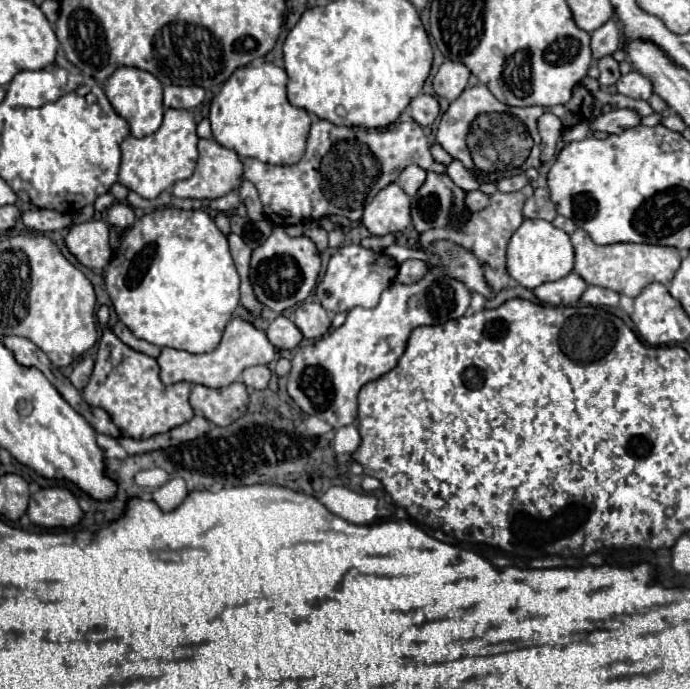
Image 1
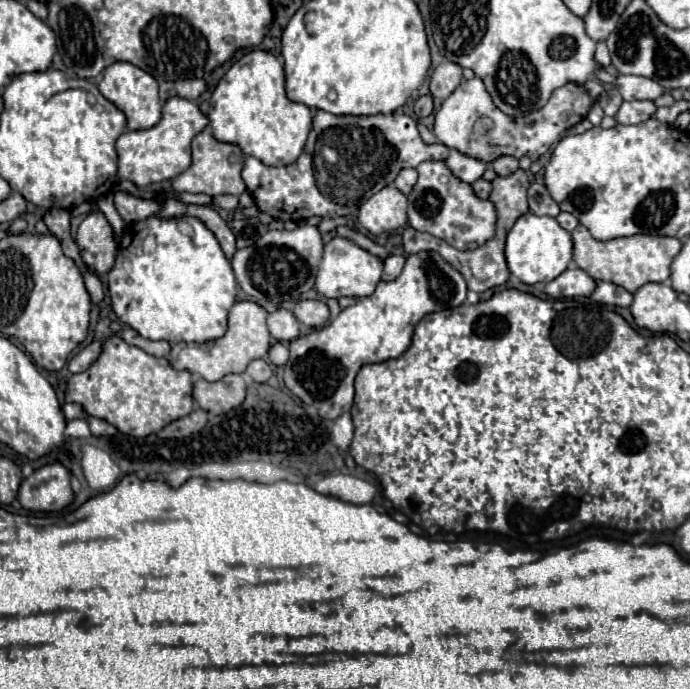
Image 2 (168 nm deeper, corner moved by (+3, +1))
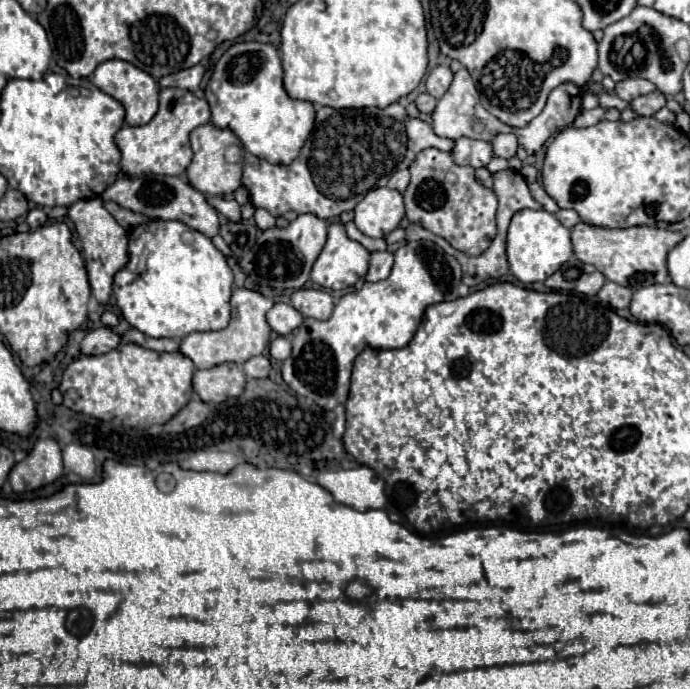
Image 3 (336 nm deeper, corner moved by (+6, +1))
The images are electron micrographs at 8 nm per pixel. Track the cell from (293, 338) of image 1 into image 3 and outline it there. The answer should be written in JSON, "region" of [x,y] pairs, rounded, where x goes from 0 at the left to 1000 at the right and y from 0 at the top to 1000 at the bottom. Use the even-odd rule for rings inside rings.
{"region":[[[401,438],[401,441],[387,453],[387,467],[390,467],[390,473],[393,473],[401,485],[419,488],[419,485],[439,467],[439,459],[436,459],[422,441]]]}

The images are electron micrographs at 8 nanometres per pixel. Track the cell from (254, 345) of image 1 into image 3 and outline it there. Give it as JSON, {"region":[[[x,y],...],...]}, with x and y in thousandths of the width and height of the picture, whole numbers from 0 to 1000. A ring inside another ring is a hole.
{"region":[[[338,418],[335,430],[335,467],[329,476],[314,479],[314,482],[277,482],[274,488],[265,491],[262,496],[262,511],[280,522],[280,528],[288,537],[309,534],[320,525],[343,525],[352,528],[364,517],[372,517],[384,508],[393,491],[393,476],[384,464],[387,450],[396,444],[396,435],[381,430],[372,421],[361,418]]]}

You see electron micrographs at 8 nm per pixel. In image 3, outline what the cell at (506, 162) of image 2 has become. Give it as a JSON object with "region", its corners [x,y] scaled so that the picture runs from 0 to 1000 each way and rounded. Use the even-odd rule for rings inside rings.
{"region":[[[720,194],[714,203],[712,203],[712,212],[714,212],[714,221],[717,226],[726,226],[726,229],[741,229],[746,226],[746,218],[749,218],[749,197],[746,194]]]}

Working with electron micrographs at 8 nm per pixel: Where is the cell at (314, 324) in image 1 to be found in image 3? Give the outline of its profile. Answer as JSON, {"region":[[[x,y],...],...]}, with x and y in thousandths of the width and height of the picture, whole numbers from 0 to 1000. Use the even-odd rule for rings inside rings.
{"region":[[[436,418],[422,427],[422,441],[442,459],[471,464],[483,453],[483,433],[471,421]]]}

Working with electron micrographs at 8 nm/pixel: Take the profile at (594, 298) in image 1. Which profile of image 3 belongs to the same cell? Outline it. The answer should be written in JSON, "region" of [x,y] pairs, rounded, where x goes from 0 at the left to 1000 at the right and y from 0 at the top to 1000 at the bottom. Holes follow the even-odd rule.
{"region":[[[877,409],[877,415],[868,421],[868,435],[888,444],[888,447],[909,447],[914,441],[914,421],[906,415],[897,415],[891,409]]]}

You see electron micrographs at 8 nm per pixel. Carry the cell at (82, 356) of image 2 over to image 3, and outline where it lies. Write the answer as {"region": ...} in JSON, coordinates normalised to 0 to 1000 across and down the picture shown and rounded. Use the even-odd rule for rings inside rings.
{"region":[[[149,473],[141,479],[132,479],[123,493],[117,496],[117,514],[152,514],[175,499],[175,488],[167,485],[161,476]]]}

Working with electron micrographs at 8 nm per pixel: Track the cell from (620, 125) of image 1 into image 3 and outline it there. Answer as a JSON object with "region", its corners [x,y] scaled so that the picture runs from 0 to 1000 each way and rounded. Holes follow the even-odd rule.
{"region":[[[949,131],[943,136],[935,136],[935,139],[926,139],[920,145],[914,145],[914,157],[926,165],[926,168],[946,168],[952,160],[958,160],[964,154],[964,139]]]}

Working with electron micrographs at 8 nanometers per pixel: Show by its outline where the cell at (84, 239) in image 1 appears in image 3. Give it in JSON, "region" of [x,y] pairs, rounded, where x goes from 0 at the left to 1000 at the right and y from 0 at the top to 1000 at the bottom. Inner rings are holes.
{"region":[[[146,287],[132,290],[112,290],[97,302],[97,313],[112,331],[112,340],[120,351],[120,377],[129,395],[129,412],[135,421],[135,430],[143,441],[155,441],[164,418],[164,401],[187,380],[184,369],[184,337],[167,322],[167,316],[149,302]]]}

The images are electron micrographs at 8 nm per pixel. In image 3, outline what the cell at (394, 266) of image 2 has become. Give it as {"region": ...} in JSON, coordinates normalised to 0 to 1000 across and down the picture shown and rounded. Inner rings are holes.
{"region":[[[555,363],[555,366],[538,366],[538,374],[535,374],[535,392],[532,398],[519,406],[513,414],[516,421],[523,419],[523,415],[529,409],[549,409],[549,406],[558,406],[564,401],[564,392],[570,389],[570,369],[564,363]]]}

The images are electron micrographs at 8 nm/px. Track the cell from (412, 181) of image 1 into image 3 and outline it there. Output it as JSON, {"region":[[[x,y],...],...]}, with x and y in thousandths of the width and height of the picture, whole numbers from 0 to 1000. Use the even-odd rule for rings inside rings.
{"region":[[[578,247],[578,250],[572,250],[572,253],[564,258],[561,273],[570,273],[570,276],[578,276],[578,279],[587,279],[590,267],[593,267],[593,247]]]}

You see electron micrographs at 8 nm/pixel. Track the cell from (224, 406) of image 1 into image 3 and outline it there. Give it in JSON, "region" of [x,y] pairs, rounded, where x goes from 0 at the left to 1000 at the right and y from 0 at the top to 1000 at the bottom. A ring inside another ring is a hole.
{"region":[[[323,525],[300,537],[283,537],[280,566],[294,583],[326,583],[355,566],[355,543],[346,528]]]}

